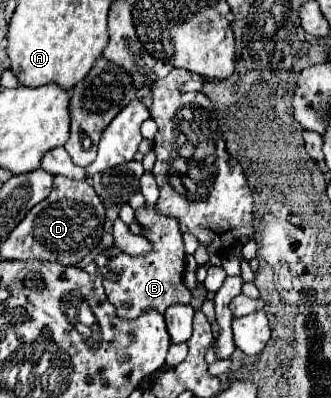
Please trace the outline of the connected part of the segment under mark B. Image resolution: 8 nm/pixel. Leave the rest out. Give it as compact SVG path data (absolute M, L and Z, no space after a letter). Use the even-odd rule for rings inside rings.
M143 206L135 210L135 222L141 224L141 236L147 238L153 248L147 254L131 256L119 254L107 262L107 270L115 274L109 278L103 274L103 288L109 302L117 308L119 318L137 318L147 310L157 310L165 314L171 304L191 304L191 290L183 284L185 274L185 252L183 252L183 234L175 218L163 216L155 206ZM125 304L131 304L129 308Z

